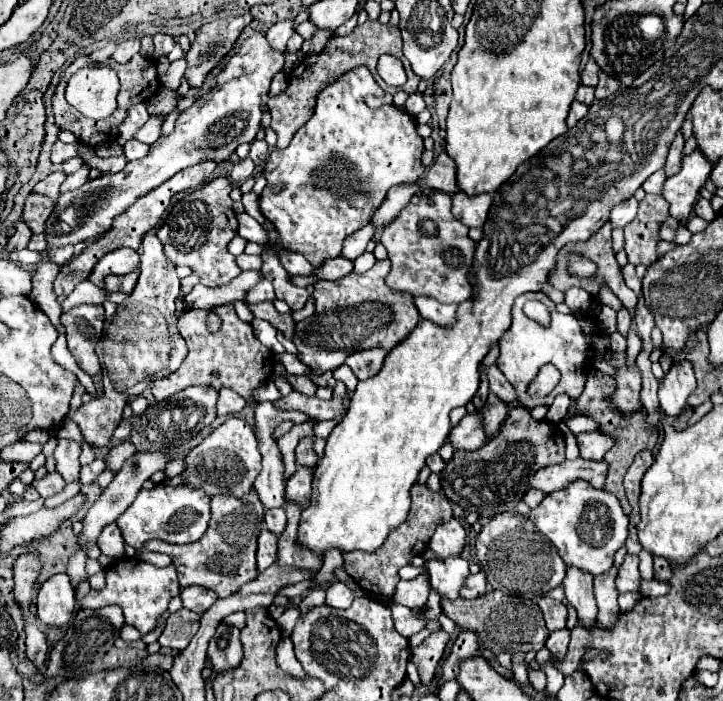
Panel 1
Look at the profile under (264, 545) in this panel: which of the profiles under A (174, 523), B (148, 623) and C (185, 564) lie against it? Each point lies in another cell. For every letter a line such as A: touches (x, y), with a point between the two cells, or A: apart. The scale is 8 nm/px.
A: apart
B: apart
C: touches (256, 550)

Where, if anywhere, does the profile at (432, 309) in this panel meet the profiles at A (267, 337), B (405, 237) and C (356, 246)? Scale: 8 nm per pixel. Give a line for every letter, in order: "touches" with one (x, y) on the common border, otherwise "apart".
A: apart
B: touches (435, 299)
C: apart

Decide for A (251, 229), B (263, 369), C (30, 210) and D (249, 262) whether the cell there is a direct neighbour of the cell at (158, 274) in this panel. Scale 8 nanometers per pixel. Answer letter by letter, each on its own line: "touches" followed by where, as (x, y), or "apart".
A: apart
B: touches (178, 366)
C: apart
D: apart

